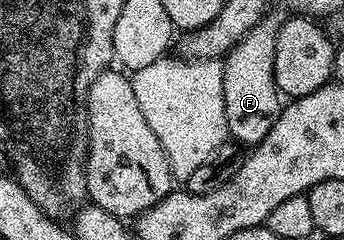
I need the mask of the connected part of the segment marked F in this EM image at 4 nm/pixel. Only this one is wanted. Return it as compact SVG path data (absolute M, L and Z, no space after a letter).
M268 22L257 23L235 44L223 59L223 105L225 106L225 126L228 134L238 144L252 149L267 137L271 125L275 125L283 106L283 96L275 81L275 49L271 45L271 27Z

